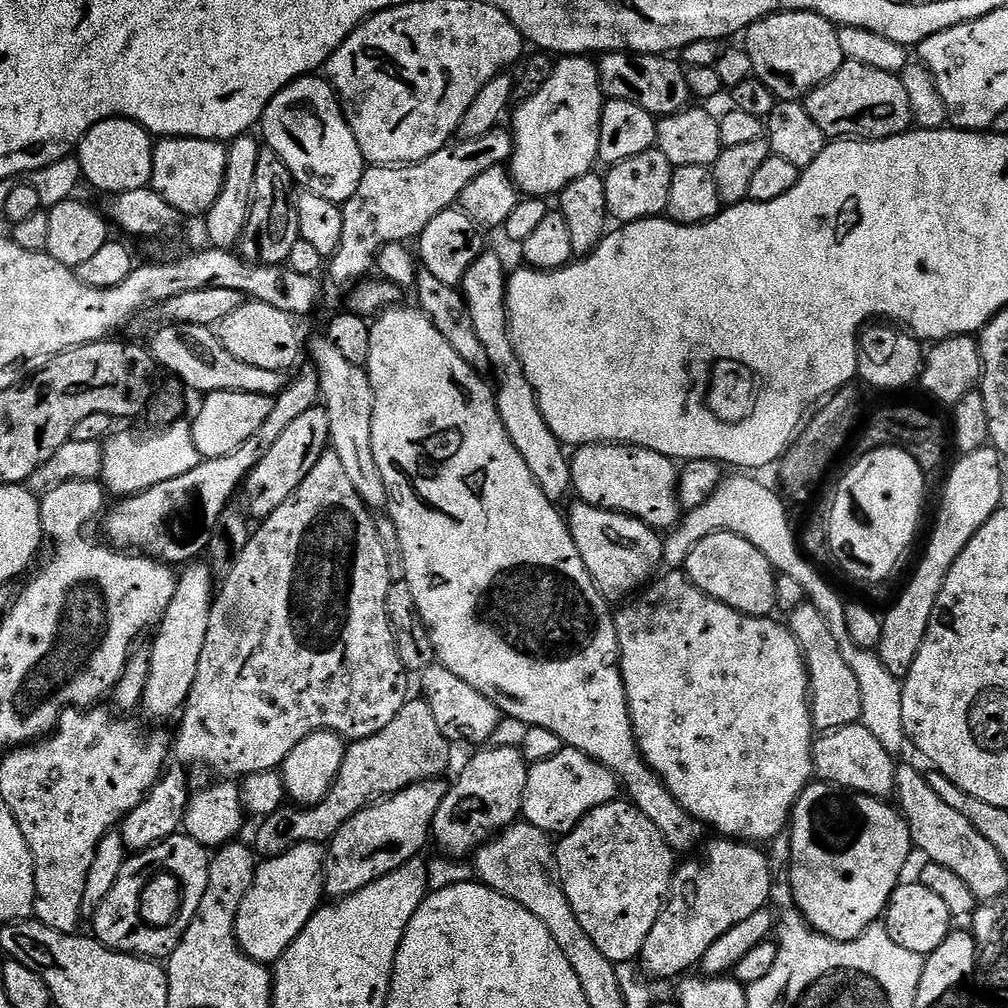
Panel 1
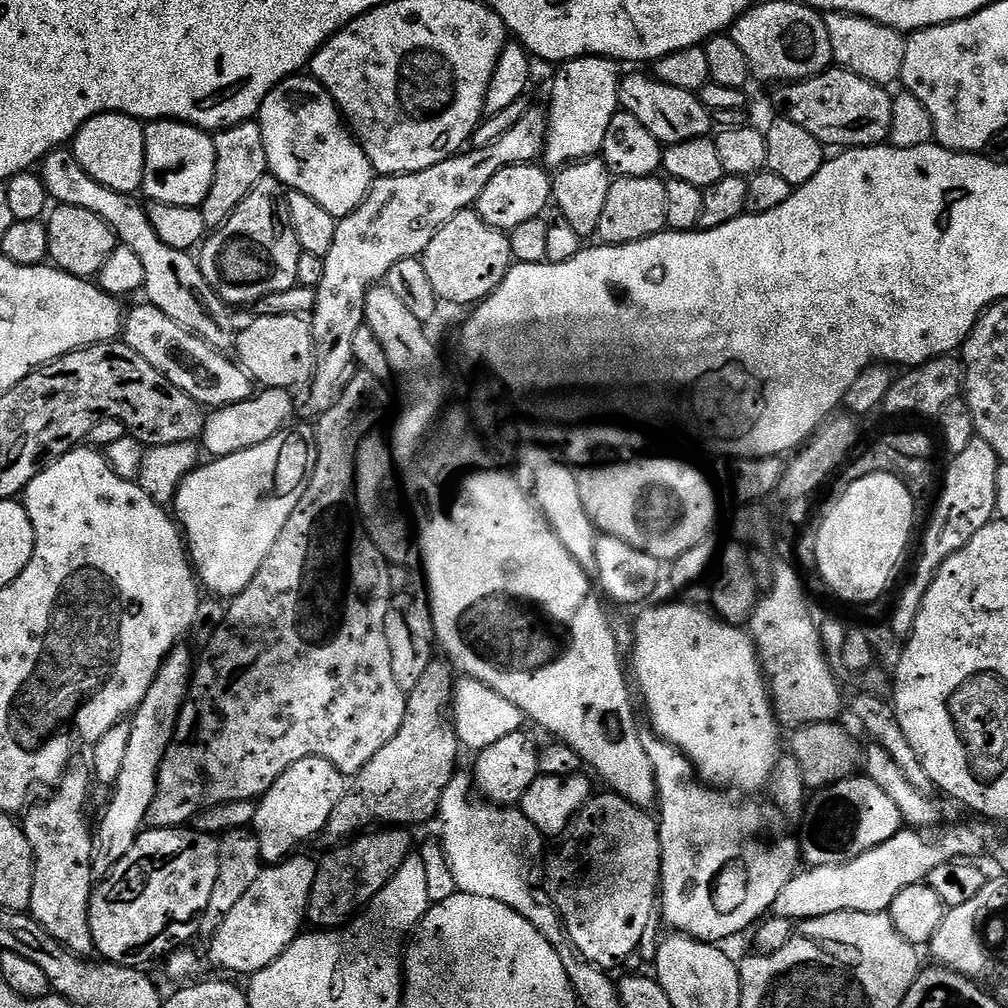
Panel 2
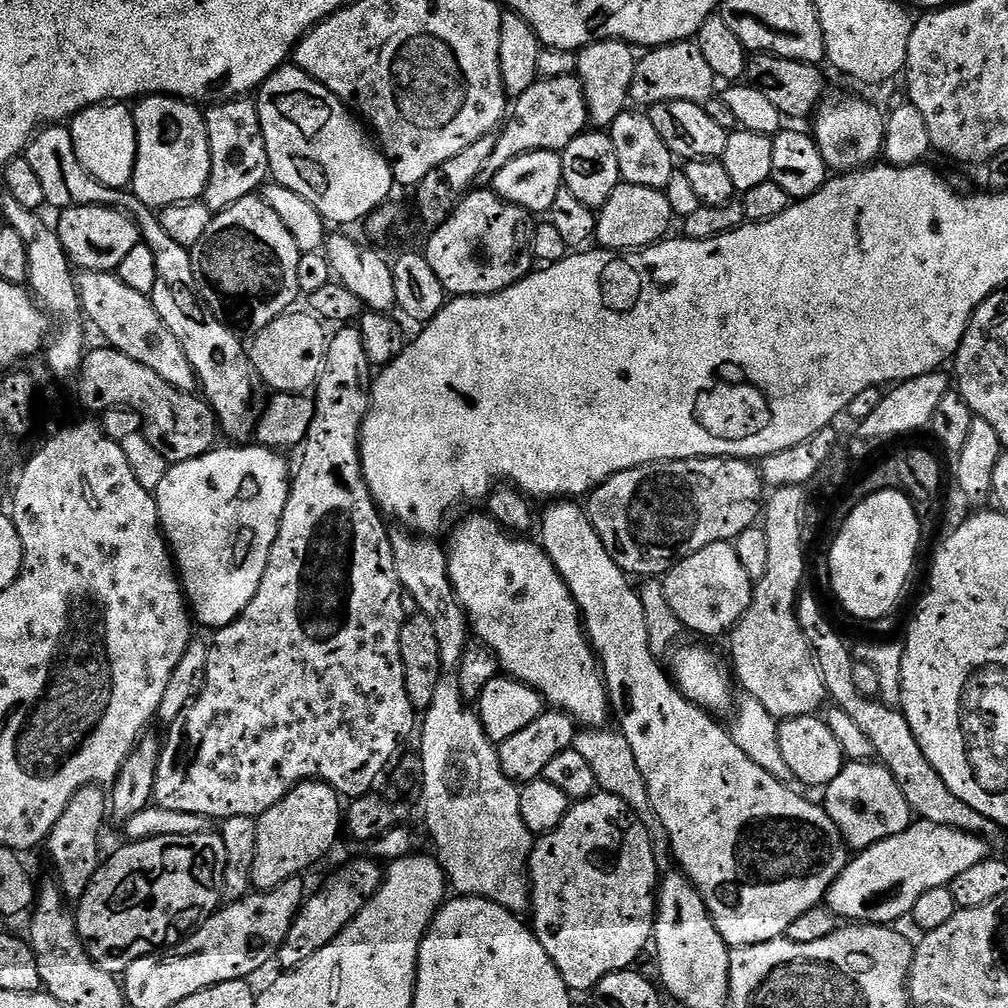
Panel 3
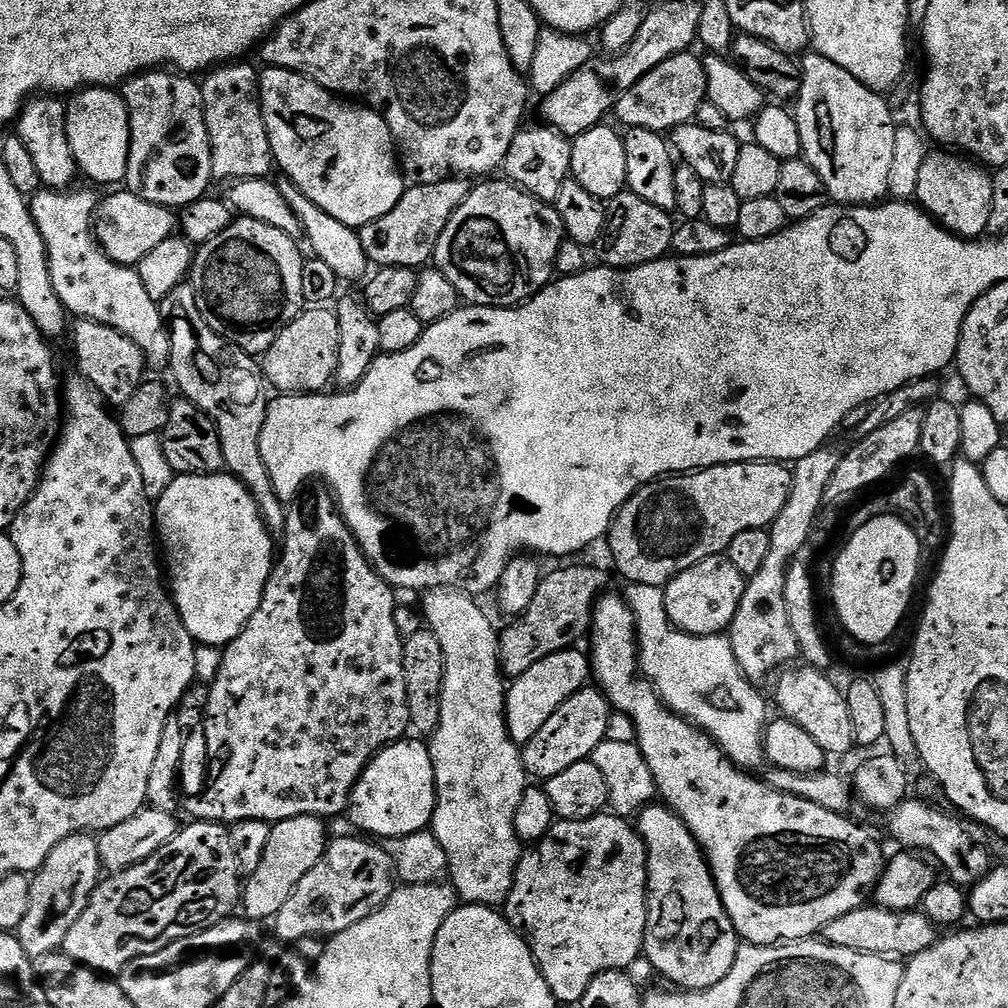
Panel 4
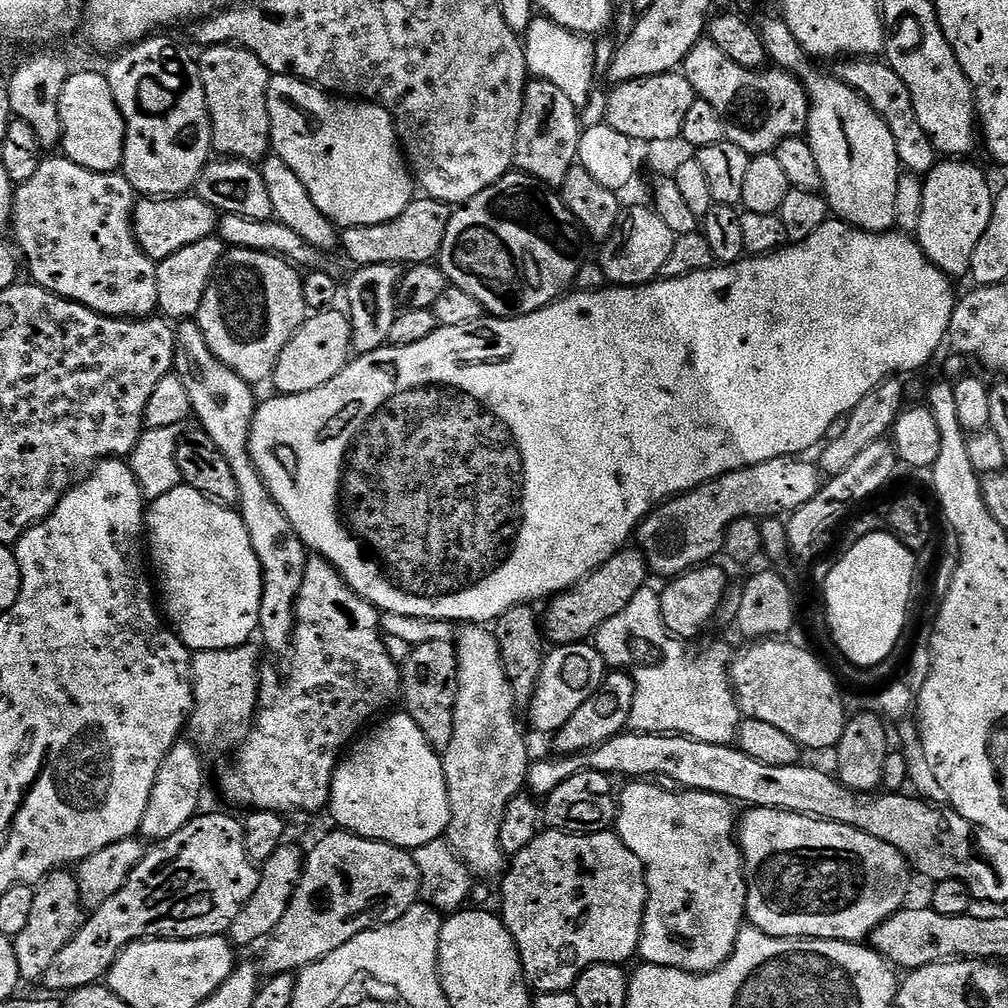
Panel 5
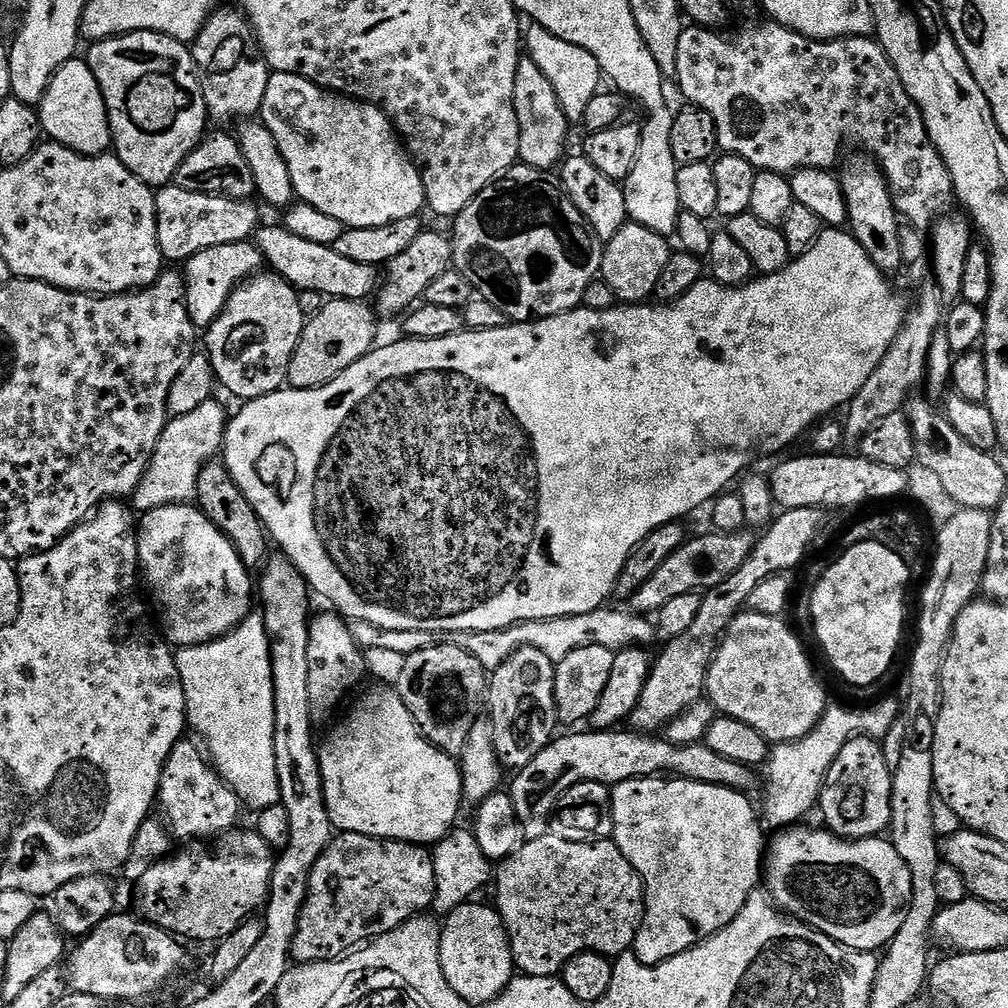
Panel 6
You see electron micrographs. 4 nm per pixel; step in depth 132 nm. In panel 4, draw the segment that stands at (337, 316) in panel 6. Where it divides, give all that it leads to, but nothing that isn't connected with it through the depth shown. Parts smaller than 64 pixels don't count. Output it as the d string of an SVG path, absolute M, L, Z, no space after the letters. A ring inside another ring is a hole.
M312 306L300 313L294 322L287 324L274 338L274 346L262 357L262 371L267 383L272 384L280 394L320 394L329 383L333 383L338 362L338 318L335 311L324 306Z

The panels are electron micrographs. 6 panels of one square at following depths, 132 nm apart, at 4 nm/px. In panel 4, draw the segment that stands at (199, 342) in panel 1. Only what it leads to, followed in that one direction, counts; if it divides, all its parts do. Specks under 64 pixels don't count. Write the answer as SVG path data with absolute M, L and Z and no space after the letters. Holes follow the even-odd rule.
M41 190L31 197L34 226L42 234L54 294L64 303L64 311L82 320L93 320L118 330L144 355L147 367L167 369L170 364L168 330L157 300L146 294L139 271L126 264L115 264L101 251L94 232L98 196L92 192Z

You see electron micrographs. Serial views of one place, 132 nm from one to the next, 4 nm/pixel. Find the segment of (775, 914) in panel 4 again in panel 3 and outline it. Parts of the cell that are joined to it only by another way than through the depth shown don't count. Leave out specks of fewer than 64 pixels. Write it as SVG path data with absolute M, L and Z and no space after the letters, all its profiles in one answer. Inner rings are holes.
M560 498L549 504L552 505L545 510L544 517L541 520L539 517L538 520L538 528L540 524L539 543L550 558L550 562L554 562L558 574L566 582L574 602L580 608L580 619L584 622L584 631L588 634L588 640L592 643L592 651L596 653L596 659L600 661L600 670L604 674L604 682L608 685L608 703L614 713L614 720L620 723L618 731L625 736L626 741L630 742L630 747L634 752L634 759L648 787L650 802L653 804L654 810L657 811L658 818L661 819L661 823L665 826L669 840L672 843L672 855L675 857L675 863L679 865L684 875L691 880L693 886L699 890L700 896L706 902L708 913L712 916L712 921L718 930L718 934L722 934L722 938L727 942L729 949L749 948L751 944L761 944L762 942L781 939L787 933L788 927L794 922L798 922L798 918L802 918L802 914L806 914L811 908L819 908L825 903L832 884L835 883L848 865L850 859L848 845L845 844L840 833L836 831L836 827L823 806L817 801L815 804L814 801L807 800L804 796L799 796L795 792L795 790L797 791L795 787L792 787L793 789L787 788L789 785L785 781L775 780L773 776L766 774L766 770L762 770L762 766L757 766L754 762L750 762L750 758L746 758L746 753L743 752L742 746L738 746L738 742L734 742L731 731L725 725L723 728L716 721L719 719L713 713L705 712L703 708L699 708L697 704L690 702L680 693L673 677L665 669L664 673L660 669L659 662L656 661L658 656L650 646L650 630L646 626L646 610L642 610L642 598L639 591L635 587L631 588L628 585L630 583L628 573L621 570L618 562L614 562L614 558L610 558L602 538L598 538L598 530L594 530L594 526L590 522L587 511L581 505L580 508L576 505L579 503L573 502L568 498Z

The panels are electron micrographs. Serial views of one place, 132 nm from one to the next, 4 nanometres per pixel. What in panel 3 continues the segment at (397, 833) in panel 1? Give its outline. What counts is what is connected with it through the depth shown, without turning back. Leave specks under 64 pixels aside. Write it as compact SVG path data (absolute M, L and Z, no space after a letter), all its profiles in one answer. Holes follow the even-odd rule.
M369 858L370 860L352 860L348 865L345 866L344 869L341 870L337 876L332 876L328 881L325 882L324 885L321 886L320 889L317 890L316 893L309 895L307 899L304 901L304 907L300 909L300 912L296 916L296 921L290 926L290 934L286 934L286 942L282 942L282 946L280 947L280 955L278 957L278 964L281 964L281 969L291 970L293 968L297 968L298 966L302 966L302 962L306 962L306 958L314 958L314 954L318 954L318 950L322 950L322 946L326 946L330 942L334 942L334 938L338 934L342 934L342 930L346 930L346 926L350 926L350 922L355 916L364 908L364 905L368 903L369 900L375 896L378 889L380 889L380 885L384 883L384 873L385 869L383 867L379 868L377 861L375 859Z

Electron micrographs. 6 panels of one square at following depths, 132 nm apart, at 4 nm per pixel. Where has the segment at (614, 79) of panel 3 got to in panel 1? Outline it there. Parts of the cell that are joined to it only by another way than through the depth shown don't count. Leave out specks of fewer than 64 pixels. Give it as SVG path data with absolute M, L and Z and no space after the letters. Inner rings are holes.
M568 54L555 61L550 78L530 97L515 105L511 113L512 158L510 171L512 181L521 193L528 198L555 197L570 182L582 178L593 171L598 164L598 138L600 137L600 119L606 103L606 97L600 88L600 70L595 59L584 54Z

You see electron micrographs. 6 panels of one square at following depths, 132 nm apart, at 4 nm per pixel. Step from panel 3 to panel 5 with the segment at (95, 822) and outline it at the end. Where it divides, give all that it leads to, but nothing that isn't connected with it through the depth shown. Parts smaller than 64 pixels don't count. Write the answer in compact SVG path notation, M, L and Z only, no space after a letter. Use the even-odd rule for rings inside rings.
M57 870L51 872L44 880L35 885L34 906L30 909L30 919L22 934L14 939L18 954L18 970L25 981L39 981L46 974L50 962L74 938L86 919L85 909L80 902L80 893L76 887L76 878L71 871Z

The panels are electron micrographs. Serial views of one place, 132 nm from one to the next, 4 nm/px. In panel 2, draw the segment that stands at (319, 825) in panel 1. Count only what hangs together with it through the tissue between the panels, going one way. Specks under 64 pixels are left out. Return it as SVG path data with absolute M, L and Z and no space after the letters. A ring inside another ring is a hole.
M433 659L430 670L426 670L422 682L418 682L418 686L410 689L406 718L402 726L398 726L398 734L394 734L394 738L390 738L390 742L386 742L386 746L382 746L382 750L378 750L378 754L374 754L374 758L370 758L370 762L366 762L366 766L362 766L362 770L351 777L343 798L338 802L338 806L334 806L334 814L330 814L330 820L320 832L319 843L339 846L373 826L424 824L431 816L433 819L439 813L442 794L458 771L456 755L462 752L455 727L446 723L446 710L452 707L452 695L457 679L457 673L447 659Z

